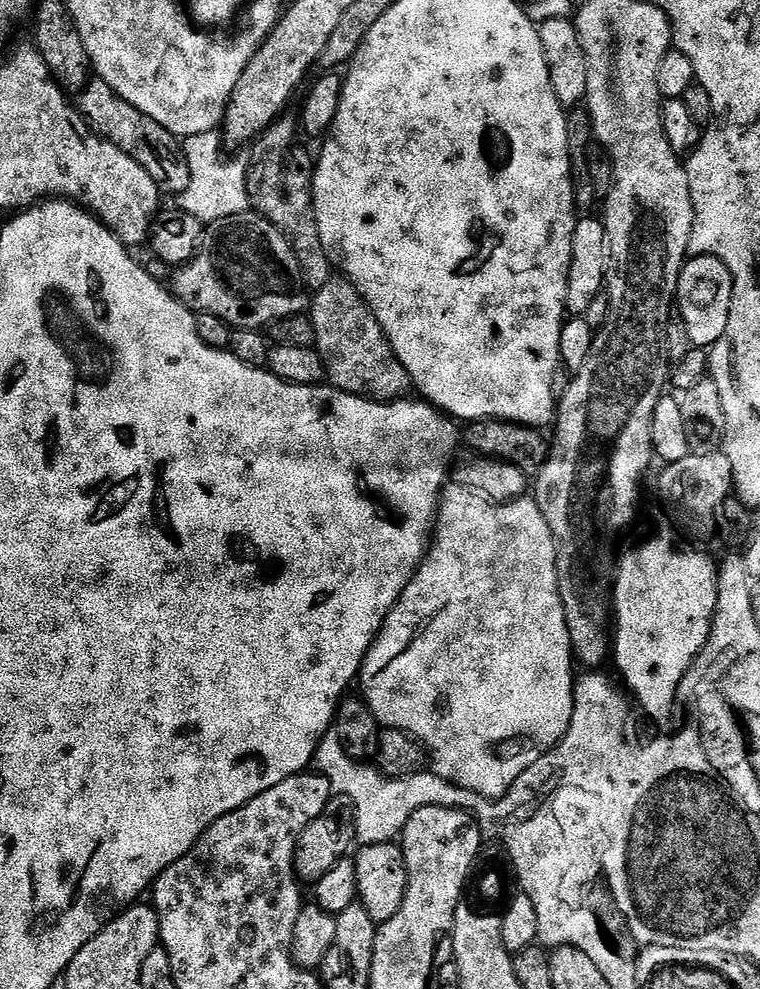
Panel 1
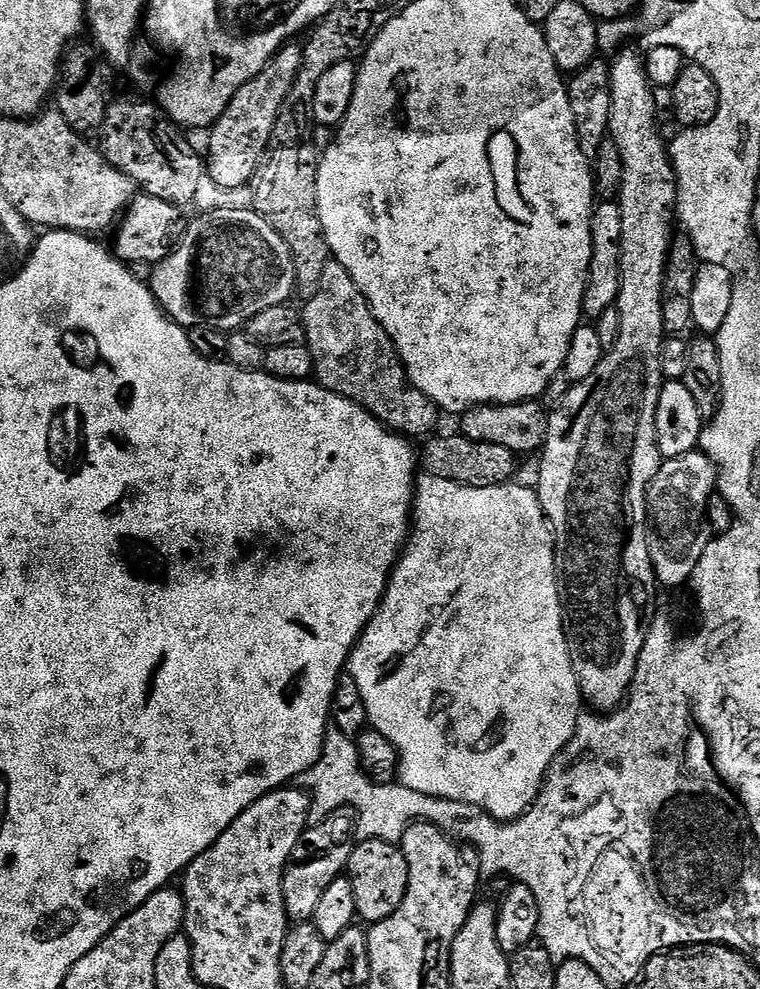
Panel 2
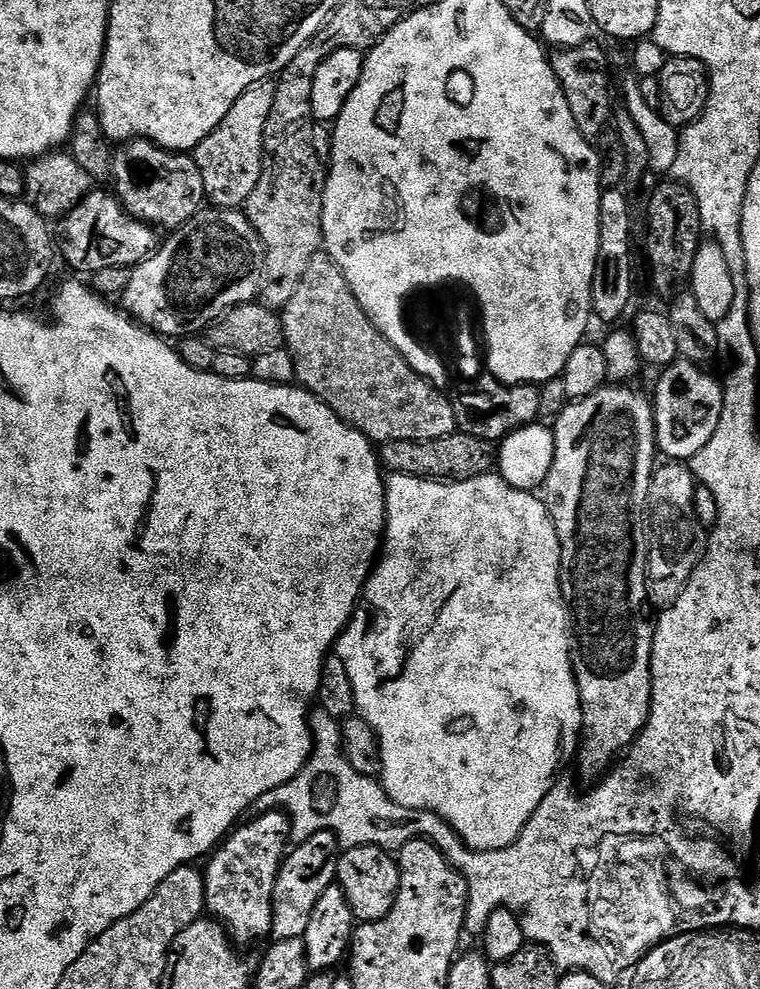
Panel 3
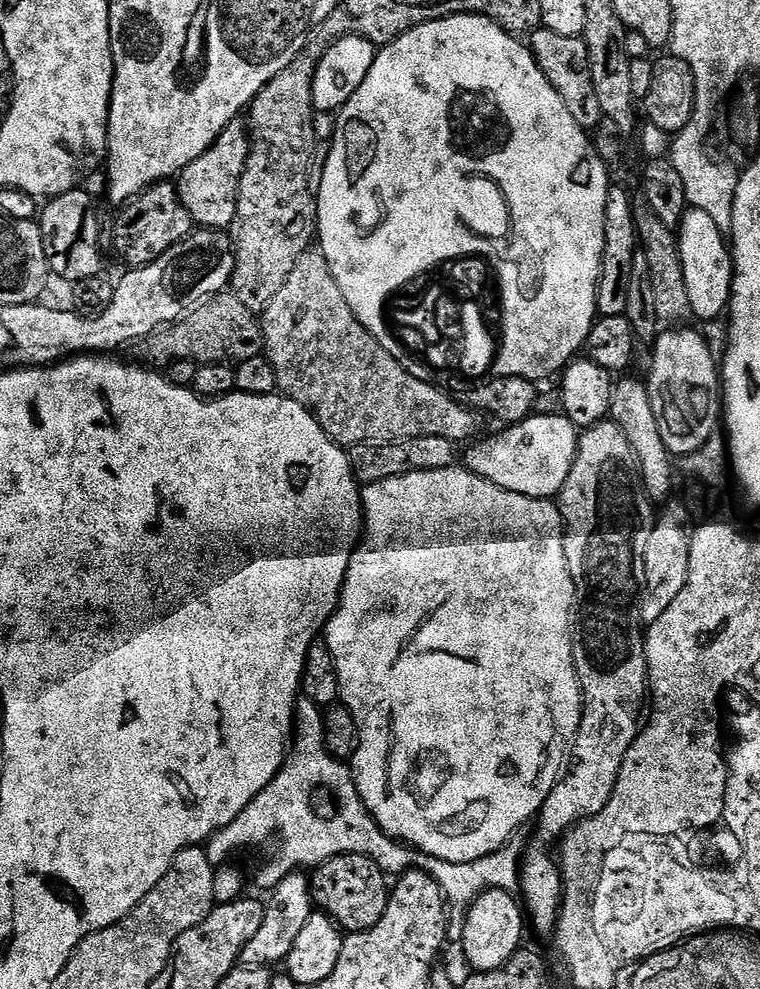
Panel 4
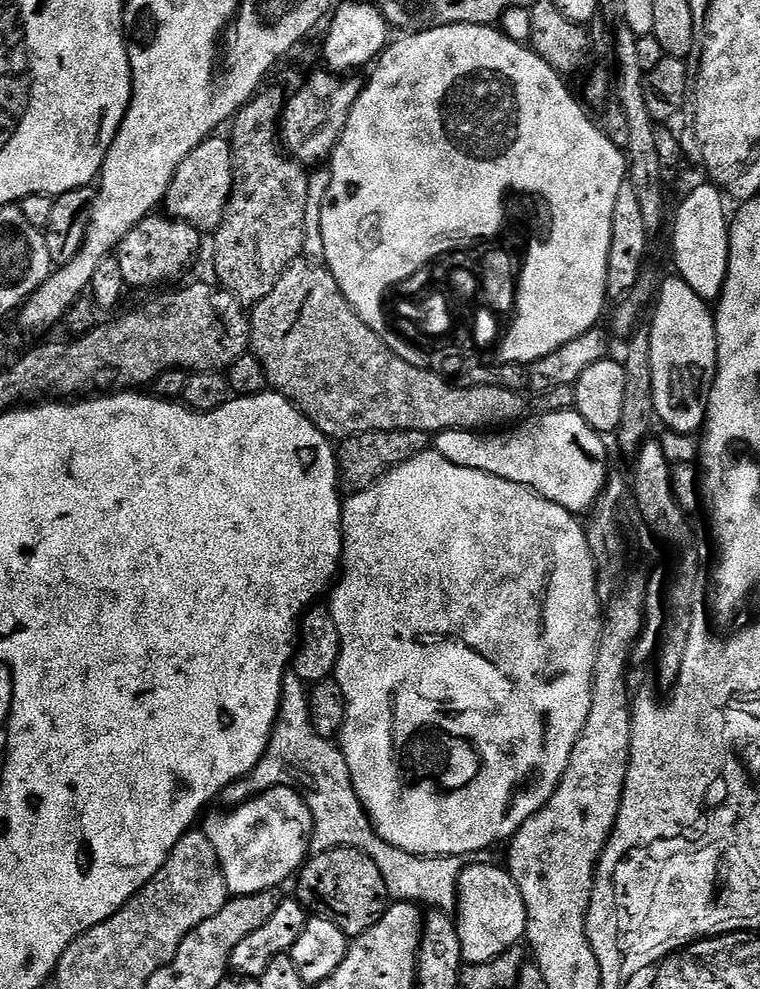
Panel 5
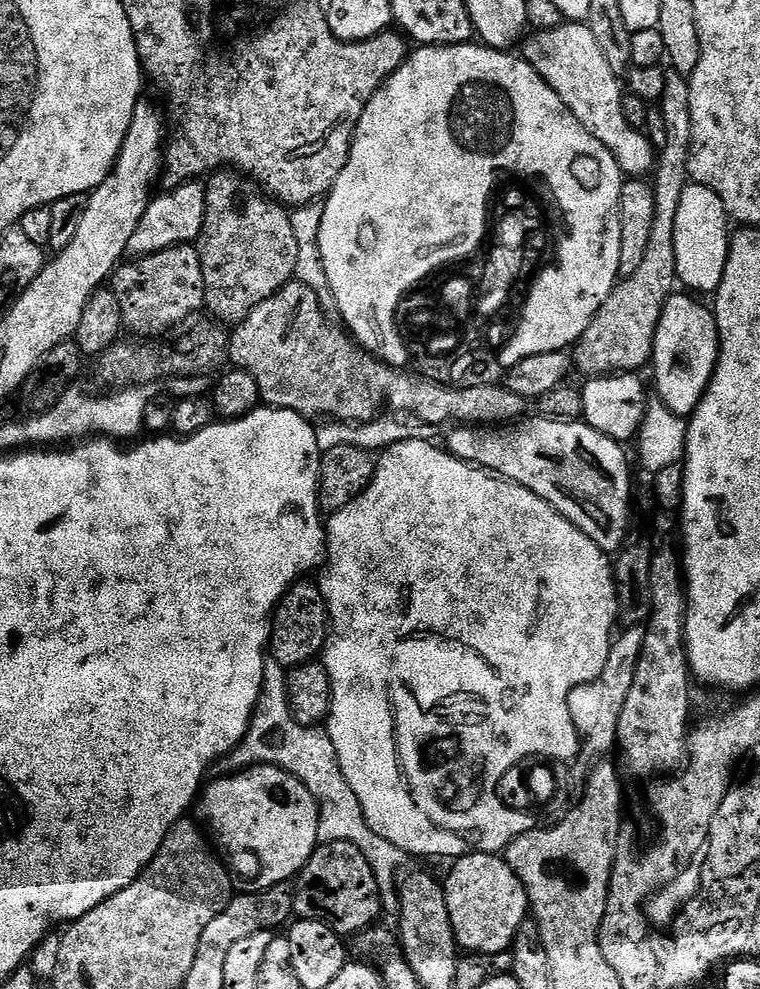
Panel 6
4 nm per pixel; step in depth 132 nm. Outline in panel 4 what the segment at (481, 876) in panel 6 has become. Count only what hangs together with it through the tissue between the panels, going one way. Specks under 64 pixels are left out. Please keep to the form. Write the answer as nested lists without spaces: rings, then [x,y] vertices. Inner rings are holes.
[[[488,888],[476,900],[472,901],[468,907],[468,915],[464,917],[464,938],[462,947],[464,947],[464,956],[468,959],[468,968],[474,972],[482,970],[498,970],[522,947],[520,940],[524,936],[524,924],[526,928],[526,912],[522,907],[521,901],[512,897],[513,893],[506,888]]]

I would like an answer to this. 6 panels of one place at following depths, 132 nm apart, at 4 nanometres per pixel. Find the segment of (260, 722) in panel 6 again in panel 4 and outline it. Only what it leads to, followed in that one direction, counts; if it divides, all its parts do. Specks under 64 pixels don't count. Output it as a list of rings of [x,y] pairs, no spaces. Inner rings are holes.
[[[301,698],[296,701],[296,723],[294,725],[294,743],[288,753],[288,759],[284,761],[280,768],[280,773],[230,822],[230,826],[220,828],[212,835],[211,840],[207,841],[206,851],[210,862],[214,866],[224,866],[235,852],[240,852],[243,848],[256,848],[259,844],[268,844],[272,839],[277,840],[276,849],[272,852],[272,857],[261,866],[256,872],[256,884],[265,890],[271,890],[282,882],[291,872],[306,868],[306,864],[319,866],[332,856],[341,856],[344,852],[353,852],[369,856],[375,860],[376,865],[386,874],[403,874],[409,871],[408,864],[409,849],[394,836],[388,835],[379,824],[375,817],[364,805],[363,798],[356,788],[356,779],[352,777],[352,769],[341,757],[332,755],[324,734],[324,712],[321,705],[315,704],[313,700]],[[513,838],[492,852],[489,856],[478,858],[474,862],[448,862],[446,860],[429,859],[426,864],[427,871],[431,872],[432,877],[438,881],[443,888],[445,897],[450,905],[451,924],[448,930],[448,940],[454,942],[463,941],[464,922],[463,919],[468,915],[468,907],[472,901],[476,900],[488,888],[515,889],[520,883],[520,858],[524,855],[526,844],[520,838]]]

